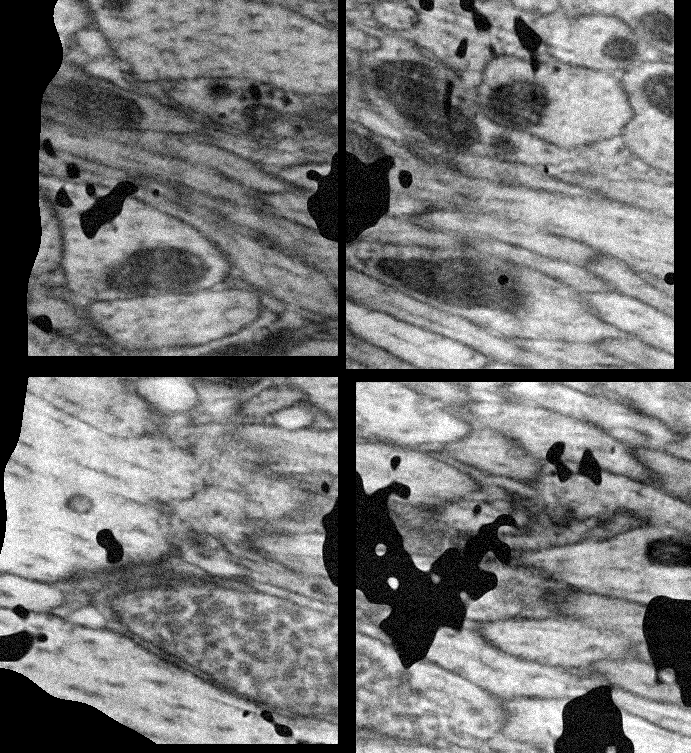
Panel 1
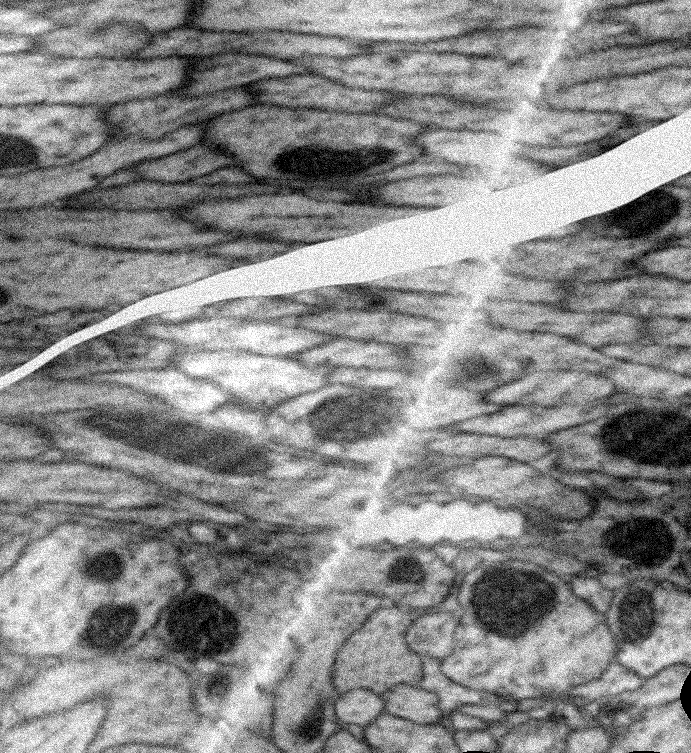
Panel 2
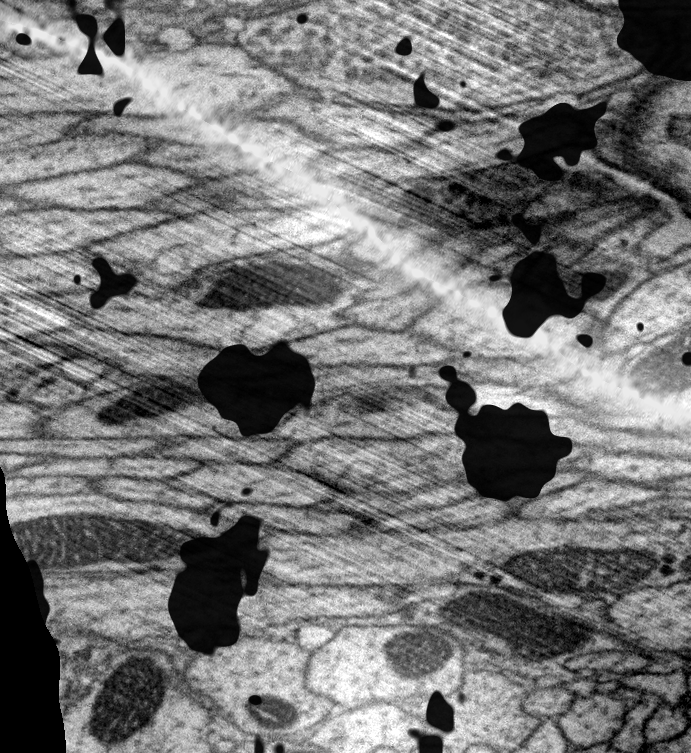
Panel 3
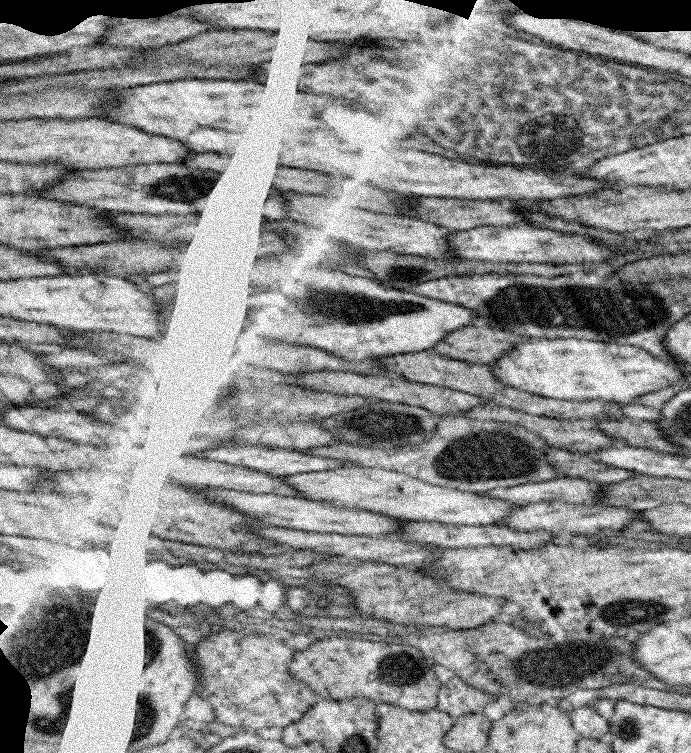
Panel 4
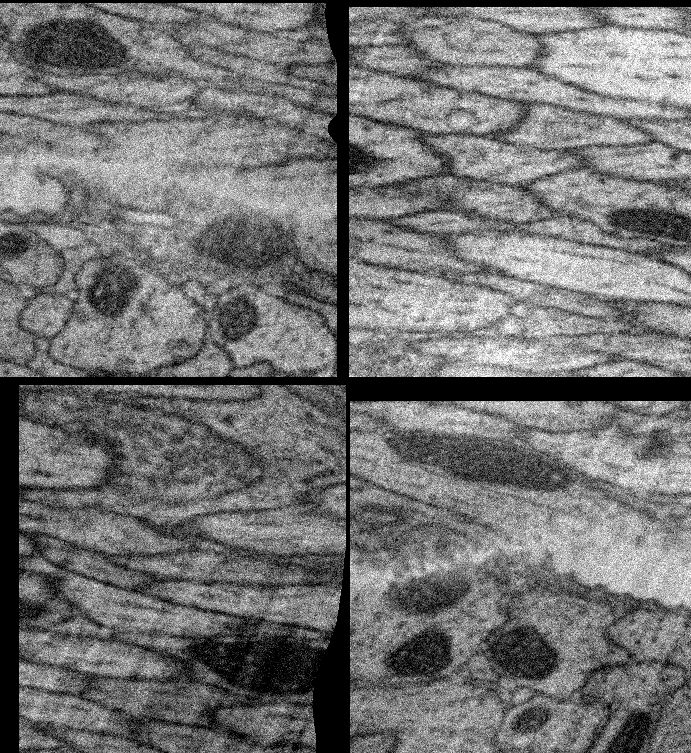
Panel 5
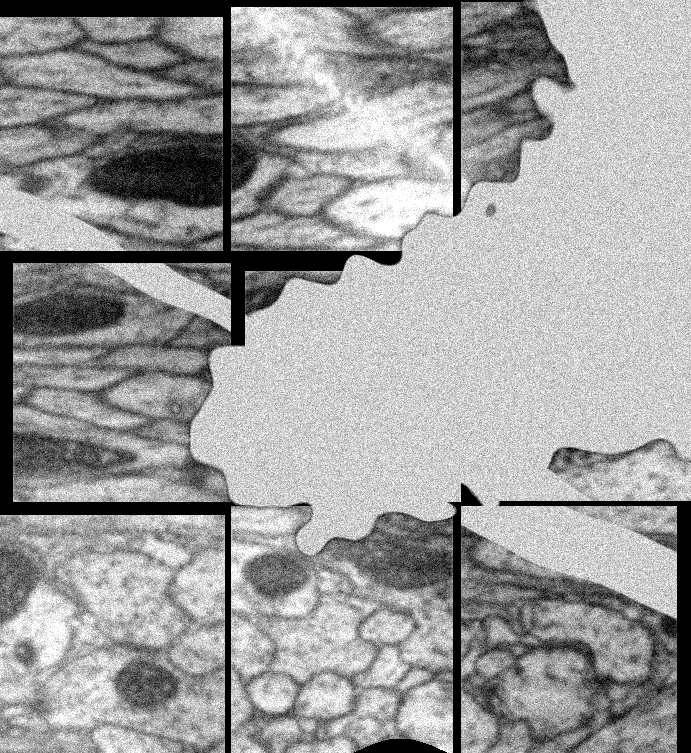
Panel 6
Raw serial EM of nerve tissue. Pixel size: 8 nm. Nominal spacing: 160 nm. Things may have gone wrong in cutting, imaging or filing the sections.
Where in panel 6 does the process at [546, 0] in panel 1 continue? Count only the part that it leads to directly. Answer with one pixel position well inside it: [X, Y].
[274, 694]

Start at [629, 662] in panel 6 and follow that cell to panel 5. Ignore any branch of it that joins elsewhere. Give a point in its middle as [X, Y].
[253, 327]

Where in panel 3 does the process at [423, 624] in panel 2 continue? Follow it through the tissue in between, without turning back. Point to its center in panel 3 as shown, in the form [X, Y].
[545, 702]

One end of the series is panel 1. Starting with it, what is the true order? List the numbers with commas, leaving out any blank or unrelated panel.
1, 3, 6, 4, 5, 2

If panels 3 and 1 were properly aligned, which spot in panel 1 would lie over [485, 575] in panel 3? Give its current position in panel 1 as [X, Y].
[411, 159]

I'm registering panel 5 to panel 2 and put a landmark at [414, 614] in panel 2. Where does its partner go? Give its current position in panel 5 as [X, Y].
[27, 286]

